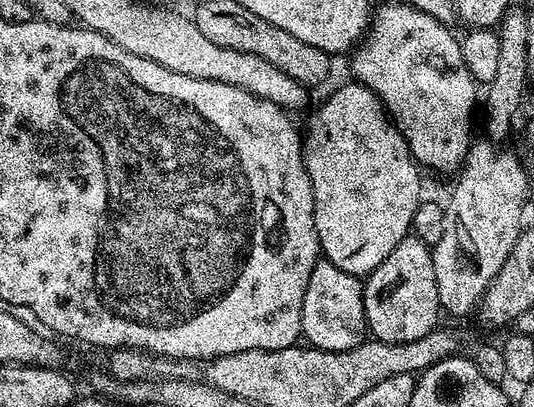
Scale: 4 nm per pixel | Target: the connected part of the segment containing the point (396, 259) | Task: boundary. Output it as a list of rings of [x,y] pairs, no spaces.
[[[415,235],[404,236],[383,258],[383,262],[364,281],[365,323],[372,339],[383,343],[405,344],[415,342],[438,327],[437,315],[443,309],[436,286],[435,267],[432,265],[430,245]]]

